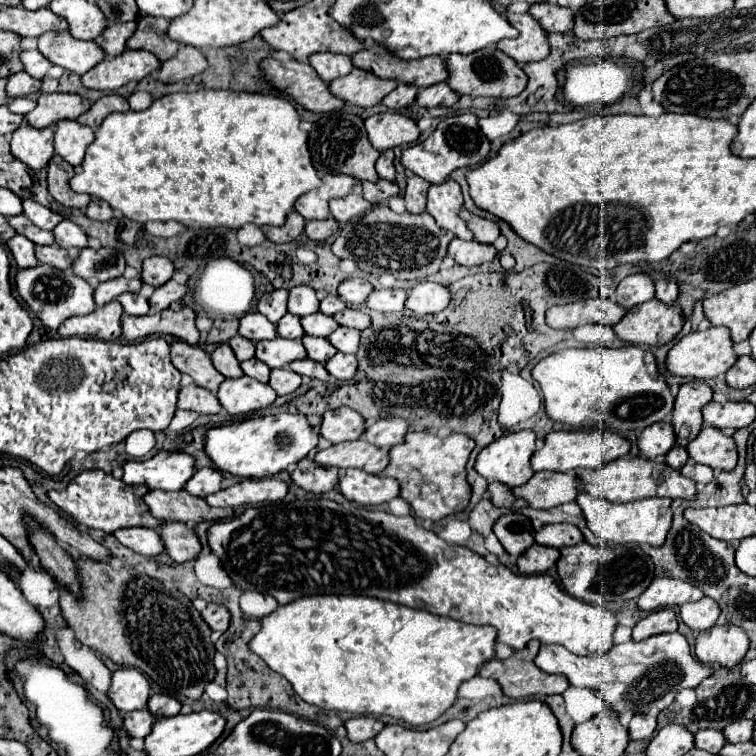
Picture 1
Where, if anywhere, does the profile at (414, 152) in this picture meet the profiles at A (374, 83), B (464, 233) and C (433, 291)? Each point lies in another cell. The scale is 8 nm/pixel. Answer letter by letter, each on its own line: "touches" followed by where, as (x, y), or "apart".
A: apart
B: touches (440, 183)
C: apart

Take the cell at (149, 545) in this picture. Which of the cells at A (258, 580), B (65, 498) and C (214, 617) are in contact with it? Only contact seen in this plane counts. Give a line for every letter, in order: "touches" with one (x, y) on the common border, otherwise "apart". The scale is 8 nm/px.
A: apart
B: touches (136, 526)
C: apart

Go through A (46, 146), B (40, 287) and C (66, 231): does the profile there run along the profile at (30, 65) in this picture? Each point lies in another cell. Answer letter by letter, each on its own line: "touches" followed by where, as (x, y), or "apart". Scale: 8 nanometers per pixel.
A: apart
B: apart
C: apart

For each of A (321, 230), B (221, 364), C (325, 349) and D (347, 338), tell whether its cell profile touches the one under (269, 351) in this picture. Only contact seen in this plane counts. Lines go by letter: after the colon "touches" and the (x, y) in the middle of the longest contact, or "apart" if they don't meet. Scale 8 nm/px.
A: apart
B: apart
C: touches (304, 348)
D: apart

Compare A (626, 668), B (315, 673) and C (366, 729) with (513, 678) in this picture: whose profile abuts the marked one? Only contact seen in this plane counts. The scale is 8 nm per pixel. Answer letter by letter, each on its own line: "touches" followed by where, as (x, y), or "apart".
A: touches (546, 671)
B: touches (485, 663)
C: apart

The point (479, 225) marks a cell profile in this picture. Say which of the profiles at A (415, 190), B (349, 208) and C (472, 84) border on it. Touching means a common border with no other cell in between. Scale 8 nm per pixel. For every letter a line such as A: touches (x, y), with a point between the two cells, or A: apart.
A: apart
B: apart
C: apart

